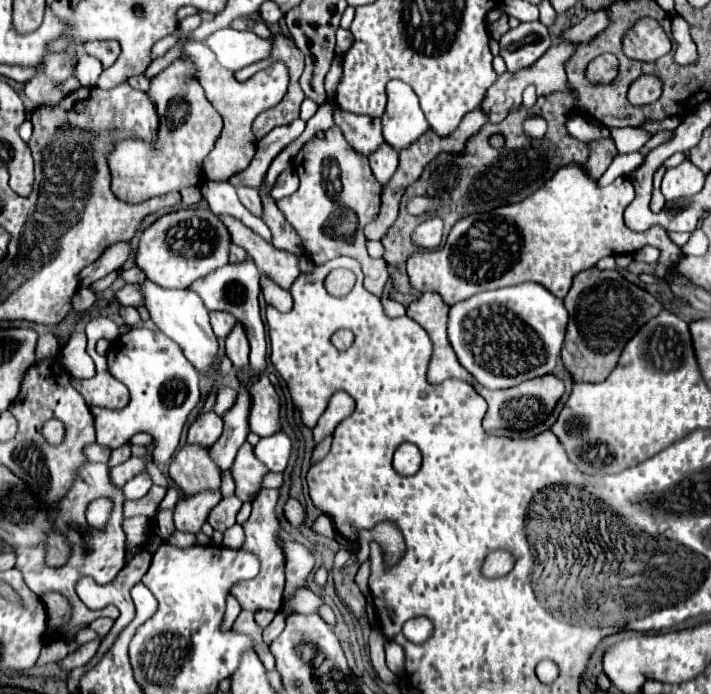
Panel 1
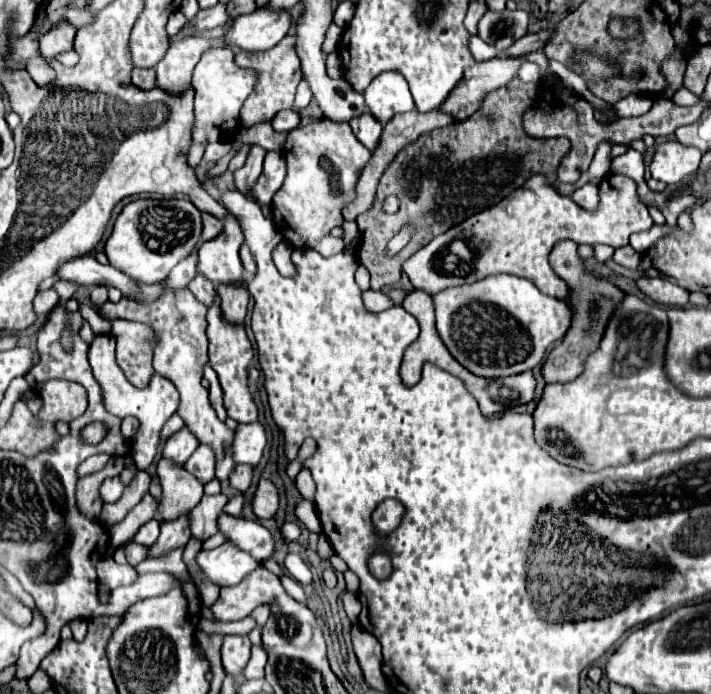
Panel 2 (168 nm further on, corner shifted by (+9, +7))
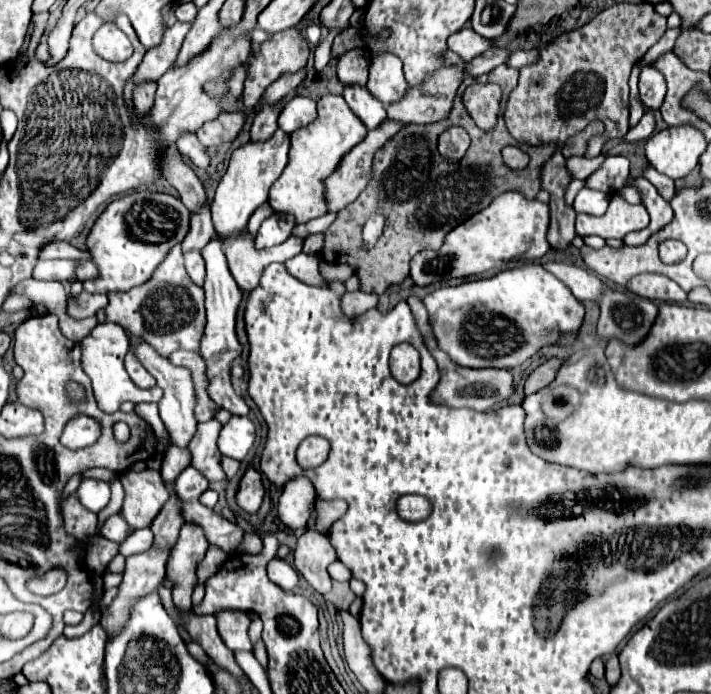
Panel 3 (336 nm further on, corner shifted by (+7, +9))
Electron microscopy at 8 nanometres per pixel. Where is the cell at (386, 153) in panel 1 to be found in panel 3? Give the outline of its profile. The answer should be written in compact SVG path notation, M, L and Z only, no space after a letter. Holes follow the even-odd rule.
M344 85L342 97L350 105L350 109L364 121L368 129L376 129L386 119L384 103L372 97L372 93L362 85Z

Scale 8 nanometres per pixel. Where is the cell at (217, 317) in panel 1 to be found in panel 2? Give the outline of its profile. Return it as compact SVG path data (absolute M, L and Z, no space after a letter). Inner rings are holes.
M196 275L194 281L188 285L188 289L190 289L192 295L194 295L200 303L204 303L206 307L212 307L214 301L216 301L216 297L218 297L214 283L208 283L208 279L204 279L202 275Z

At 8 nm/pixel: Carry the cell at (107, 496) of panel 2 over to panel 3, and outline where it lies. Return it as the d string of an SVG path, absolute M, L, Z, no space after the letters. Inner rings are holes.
M84 479L76 489L76 497L88 511L98 515L110 501L110 487L106 481Z

